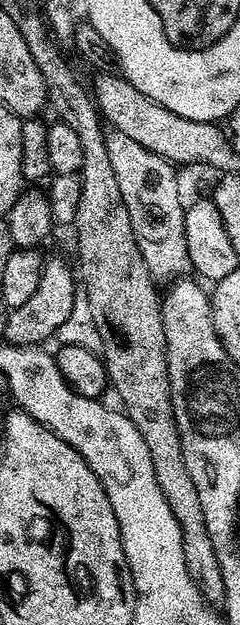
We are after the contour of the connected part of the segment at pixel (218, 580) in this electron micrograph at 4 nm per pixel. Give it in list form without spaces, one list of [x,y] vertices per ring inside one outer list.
[[[18,17],[17,27],[23,40],[27,40],[27,48],[31,48],[31,56],[35,56],[35,64],[39,64],[39,72],[43,72],[48,105],[57,109],[56,117],[74,129],[83,143],[83,164],[79,175],[82,195],[79,196],[75,221],[78,262],[76,265],[79,267],[79,282],[87,296],[87,304],[91,304],[91,317],[95,319],[95,328],[99,328],[99,353],[105,370],[109,373],[109,386],[121,397],[120,405],[124,414],[131,420],[131,424],[135,424],[135,428],[139,428],[139,436],[143,436],[143,441],[151,451],[151,462],[155,464],[155,478],[159,480],[159,488],[163,488],[167,504],[171,504],[171,512],[175,512],[175,520],[179,520],[179,528],[183,532],[183,556],[187,560],[187,570],[191,572],[191,578],[195,580],[206,602],[224,603],[223,568],[219,568],[219,556],[215,556],[215,547],[211,545],[211,532],[207,532],[207,520],[203,520],[203,504],[199,504],[199,492],[195,492],[191,472],[187,472],[187,460],[183,460],[183,444],[179,440],[179,424],[175,424],[175,408],[171,404],[171,384],[165,355],[162,295],[159,293],[158,283],[153,281],[151,272],[147,272],[147,264],[143,264],[143,252],[139,252],[139,244],[131,232],[131,216],[127,216],[127,204],[123,204],[123,195],[119,192],[119,183],[115,180],[115,171],[111,168],[110,157],[107,156],[106,123],[86,83],[84,86],[77,79],[76,72],[69,67],[69,62],[65,59],[68,57],[54,42],[44,17]]]

